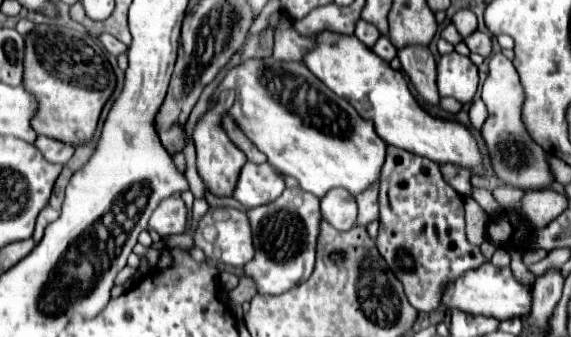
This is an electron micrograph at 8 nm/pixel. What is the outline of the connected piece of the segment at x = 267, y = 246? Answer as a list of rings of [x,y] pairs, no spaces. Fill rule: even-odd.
[[[286,188],[282,196],[268,206],[246,212],[252,224],[256,256],[244,266],[260,294],[282,294],[306,282],[314,270],[316,236],[320,230],[320,200],[300,188]]]

